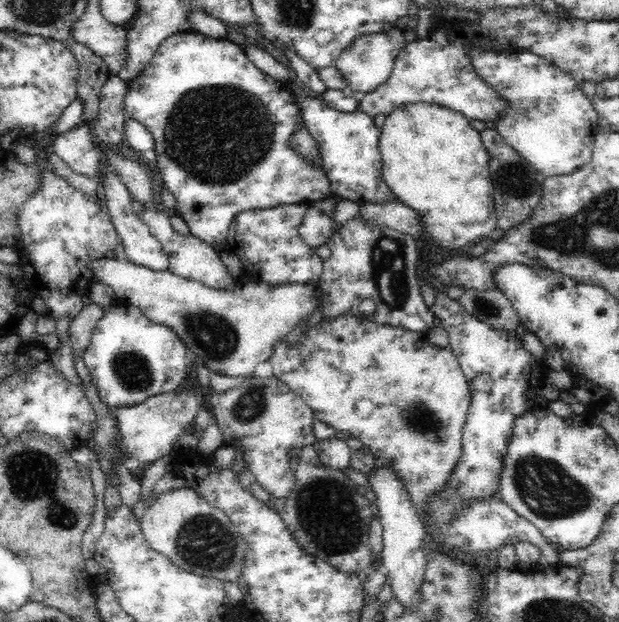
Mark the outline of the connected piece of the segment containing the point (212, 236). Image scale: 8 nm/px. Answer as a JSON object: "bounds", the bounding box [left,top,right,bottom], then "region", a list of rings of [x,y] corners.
{"bounds":[123,31,331,250],"region":[[[182,31],[173,34],[160,43],[155,50],[150,62],[142,69],[142,72],[127,81],[127,93],[123,101],[125,117],[130,120],[138,120],[153,135],[155,141],[156,166],[162,176],[162,180],[174,197],[178,199],[175,212],[189,226],[191,236],[197,236],[203,242],[210,243],[215,250],[224,249],[227,242],[227,234],[230,222],[234,220],[236,214],[244,210],[266,209],[278,205],[291,205],[307,203],[309,201],[319,201],[330,196],[331,179],[327,176],[325,168],[320,162],[308,162],[302,158],[302,154],[294,150],[291,146],[291,137],[301,129],[305,128],[304,116],[301,108],[297,106],[297,101],[292,94],[287,83],[278,81],[266,75],[258,69],[246,55],[244,47],[226,38],[214,38],[195,31]]]}

